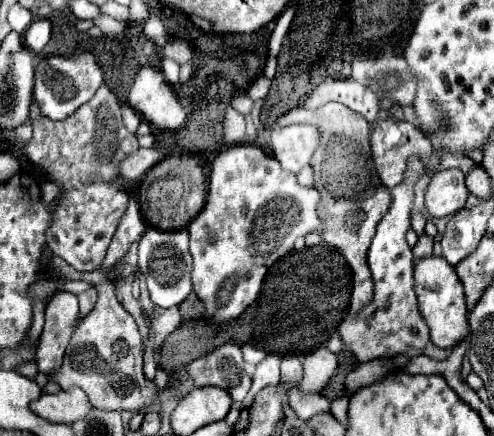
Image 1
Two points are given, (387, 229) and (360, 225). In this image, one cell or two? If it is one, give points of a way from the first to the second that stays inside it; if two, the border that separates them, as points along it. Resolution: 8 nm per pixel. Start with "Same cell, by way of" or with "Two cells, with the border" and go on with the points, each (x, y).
Two cells, with the border (374, 283), (370, 267), (368, 266), (367, 253), (373, 237), (376, 235), (378, 224), (388, 213), (389, 205), (392, 203), (392, 195), (389, 189)

